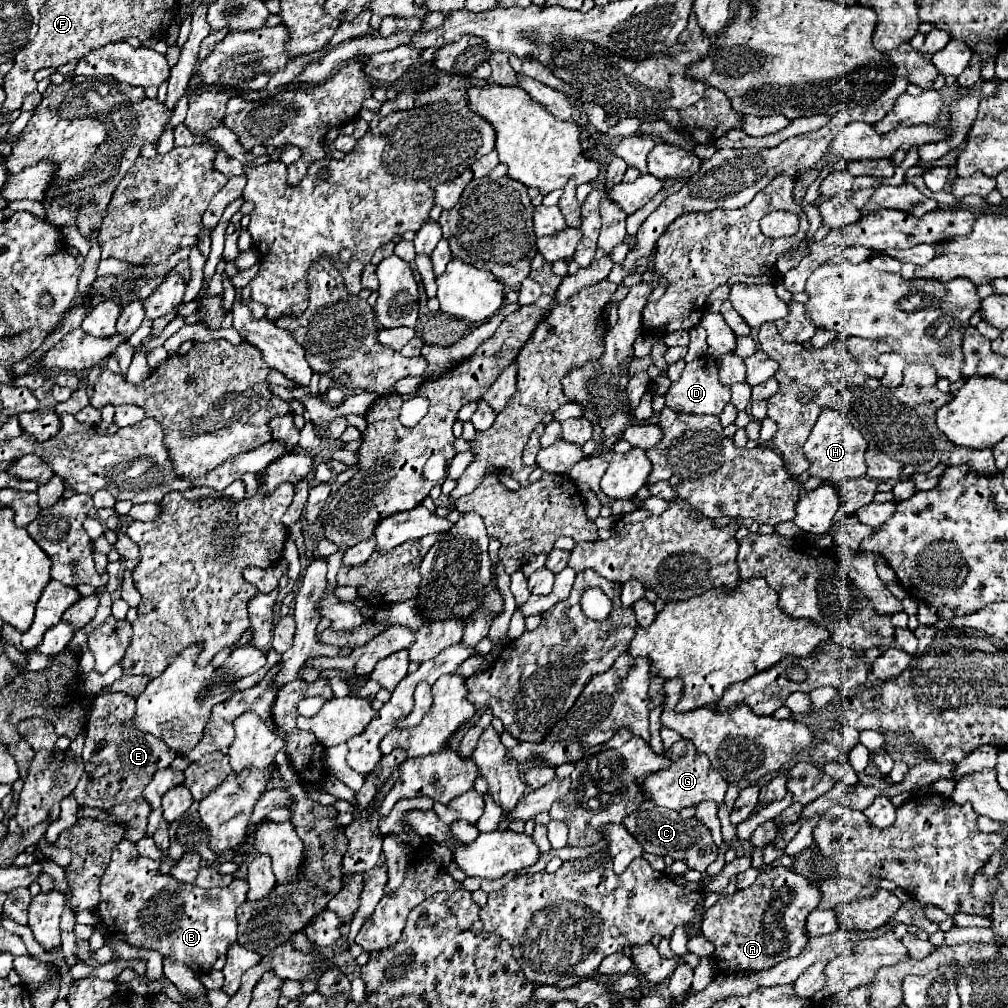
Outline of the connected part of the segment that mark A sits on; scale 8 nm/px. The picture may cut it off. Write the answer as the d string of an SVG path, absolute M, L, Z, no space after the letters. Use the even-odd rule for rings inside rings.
M777 866L771 872L763 872L757 876L757 880L745 888L735 890L733 894L725 894L719 898L715 906L709 908L705 914L705 920L701 924L703 936L715 946L715 962L719 970L723 972L761 972L777 966L779 962L799 956L803 948L809 942L809 936L805 934L805 920L807 914L813 912L821 902L821 890L809 882L809 878L785 868Z

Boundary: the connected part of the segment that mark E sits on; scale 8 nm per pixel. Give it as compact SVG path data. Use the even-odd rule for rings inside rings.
M101 690L93 698L83 748L85 772L77 788L73 790L73 796L79 806L109 810L115 804L141 798L145 786L153 780L153 774L161 768L167 768L177 756L169 746L165 746L165 742L157 740L151 734L139 730L127 732L127 728L123 728L121 724L127 722L133 716L133 712L135 712L135 698L129 694Z

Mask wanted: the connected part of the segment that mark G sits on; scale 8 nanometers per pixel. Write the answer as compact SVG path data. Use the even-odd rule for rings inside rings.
M679 740L667 750L667 756L671 760L671 768L663 770L659 776L657 774L649 776L645 780L645 784L641 786L643 792L651 794L655 804L671 808L671 810L695 806L703 800L713 800L713 802L717 802L717 806L723 804L727 792L727 782L721 778L721 774L717 774L717 770L713 770L713 766L711 766L709 758L705 758L705 754L697 754L693 744Z

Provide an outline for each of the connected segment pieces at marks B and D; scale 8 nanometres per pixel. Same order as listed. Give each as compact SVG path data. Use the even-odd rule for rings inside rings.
M123 840L113 850L111 862L105 868L105 874L101 876L101 902L97 906L97 914L111 934L123 934L131 946L157 950L163 958L183 962L193 972L201 974L211 970L215 960L221 954L225 954L231 944L235 944L237 940L235 910L245 900L247 900L247 882L241 878L233 878L233 882L225 888L209 888L209 890L203 890L195 884L177 882L173 876L159 872L157 860L139 856L133 842Z
M701 356L695 358L693 362L689 362L683 372L681 378L677 382L673 382L665 394L665 404L673 410L673 412L685 412L685 414L715 414L719 416L723 406L729 402L731 392L729 386L721 384L717 380L717 360L711 356Z

